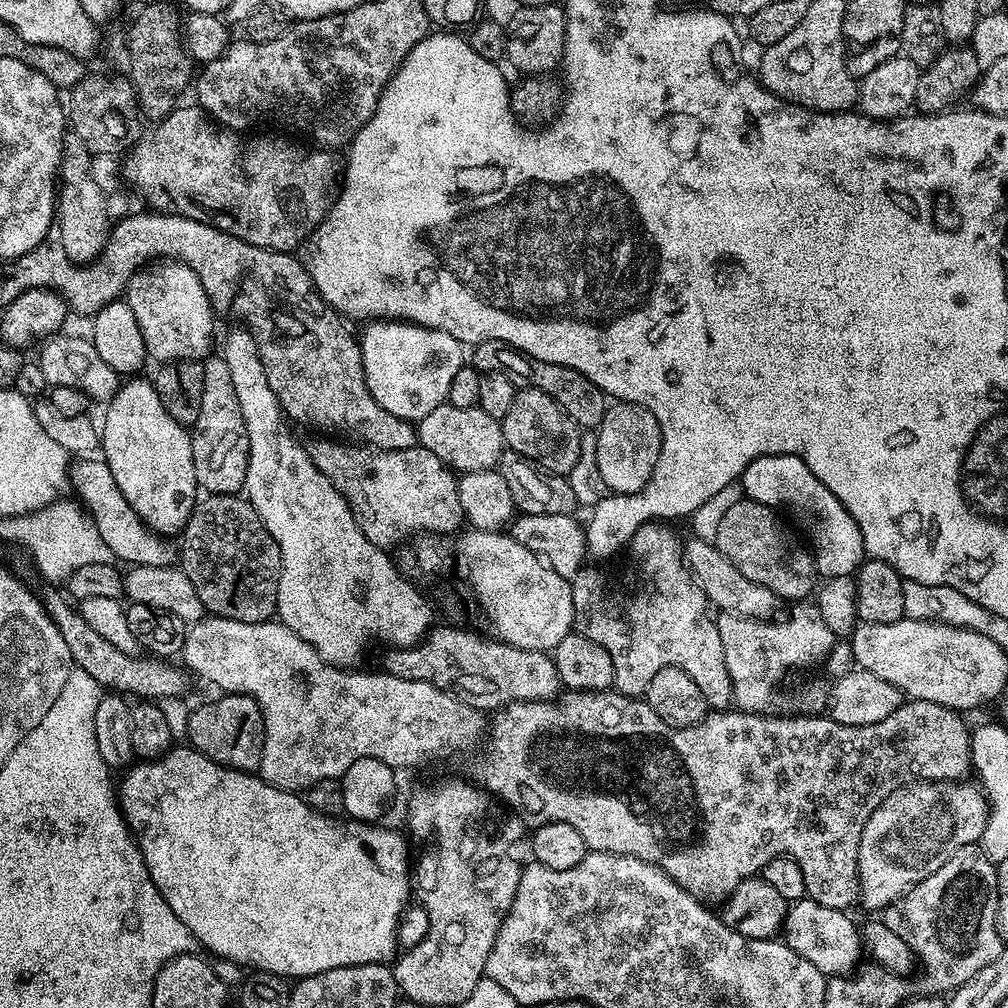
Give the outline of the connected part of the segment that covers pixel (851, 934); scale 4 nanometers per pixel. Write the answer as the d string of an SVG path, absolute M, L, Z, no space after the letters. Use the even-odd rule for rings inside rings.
M810 899L797 900L789 907L782 929L783 943L796 951L797 956L814 962L825 977L840 976L848 972L862 957L862 932L847 911L822 906Z

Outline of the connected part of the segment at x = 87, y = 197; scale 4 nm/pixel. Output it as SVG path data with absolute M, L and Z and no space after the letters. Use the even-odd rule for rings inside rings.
M75 134L64 139L63 158L60 162L54 224L58 230L59 249L75 264L88 265L105 251L109 243L112 219L108 212L108 202L101 184L94 172L94 156Z

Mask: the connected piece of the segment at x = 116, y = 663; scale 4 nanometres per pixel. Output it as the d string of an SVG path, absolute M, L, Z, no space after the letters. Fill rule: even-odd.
M60 598L55 604L51 605L52 621L60 628L66 647L70 649L73 665L86 670L86 674L90 674L90 678L97 680L101 688L115 690L117 693L127 694L129 697L136 696L132 698L143 698L153 702L172 700L175 696L180 696L187 690L188 680L190 681L187 671L181 670L179 667L176 669L168 665L171 663L163 662L158 658L147 658L142 654L123 653L118 646L110 645L102 636L99 636L97 631L92 630L86 624L86 620L80 611L73 605L71 608L67 603L72 605L67 599Z

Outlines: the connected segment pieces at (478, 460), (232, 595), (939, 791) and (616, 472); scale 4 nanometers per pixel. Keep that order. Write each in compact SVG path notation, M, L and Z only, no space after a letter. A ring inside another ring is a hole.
M447 402L430 411L430 414L426 414L424 418L419 420L418 444L419 447L428 450L430 454L434 454L434 458L441 460L447 468L453 469L460 474L473 472L474 470L496 468L499 465L501 454L506 451L499 419L484 413L480 407L463 408Z
M212 494L204 499L193 508L192 517L188 519L188 524L183 530L184 553L182 551L179 553L178 560L184 573L193 583L198 598L204 603L205 613L251 624L260 624L263 620L273 619L276 616L280 581L278 542L274 542L262 518L258 518L254 506L248 503L243 495Z
M925 780L898 789L897 792L890 794L890 796L882 802L882 806L878 806L878 810L874 810L874 814L870 814L870 818L862 830L862 838L884 838L884 854L951 854L953 856L960 848L975 845L977 841L979 841L982 830L986 826L988 798L984 795L979 783L966 783L967 782L961 782L960 780Z
M616 402L605 409L594 439L595 460L605 487L613 493L637 495L653 473L661 450L661 430L657 419L648 408Z

